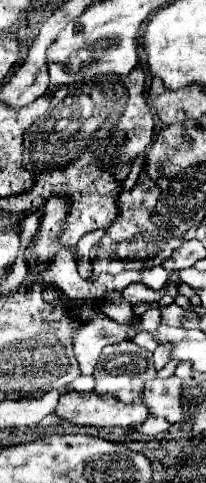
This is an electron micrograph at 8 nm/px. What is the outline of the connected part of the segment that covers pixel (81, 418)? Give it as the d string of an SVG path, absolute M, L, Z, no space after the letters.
M72 390L60 396L54 416L78 426L112 428L112 426L130 426L144 422L148 418L148 412L142 402L122 404L112 396L98 396L94 392Z

